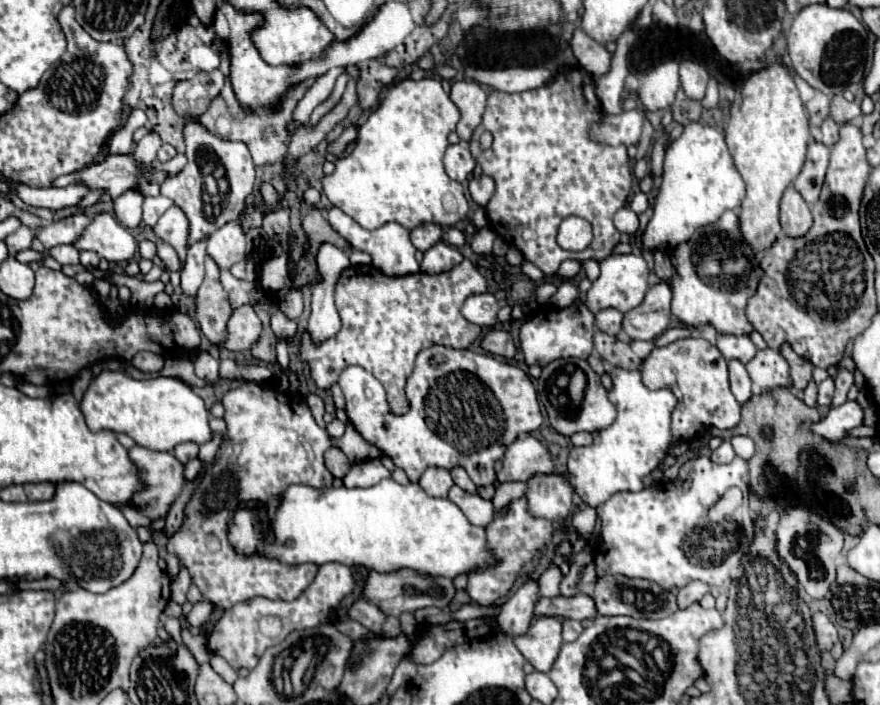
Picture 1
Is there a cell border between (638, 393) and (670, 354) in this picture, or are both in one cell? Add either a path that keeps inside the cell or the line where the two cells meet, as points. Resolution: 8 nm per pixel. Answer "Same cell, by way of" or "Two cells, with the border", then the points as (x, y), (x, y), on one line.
Two cells, with the border (640, 370), (645, 387), (649, 389), (665, 388), (671, 390), (678, 399), (678, 405), (673, 411), (671, 423), (671, 433), (675, 442)

